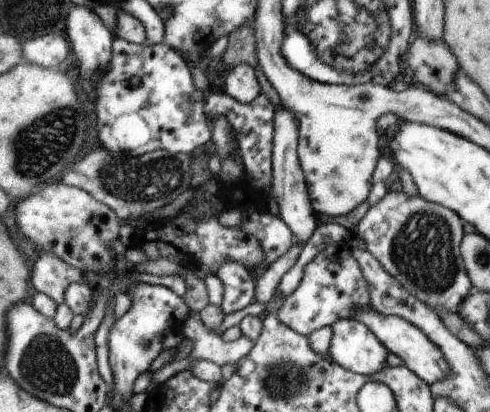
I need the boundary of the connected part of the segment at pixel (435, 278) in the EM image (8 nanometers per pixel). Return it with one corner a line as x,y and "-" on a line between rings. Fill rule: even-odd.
389,190
375,205
368,207
352,233
363,241
363,248
407,293
430,310
456,314
460,311
461,301
469,295
473,285
459,255
459,239
463,239
463,229
456,212
419,195
413,197
403,191

